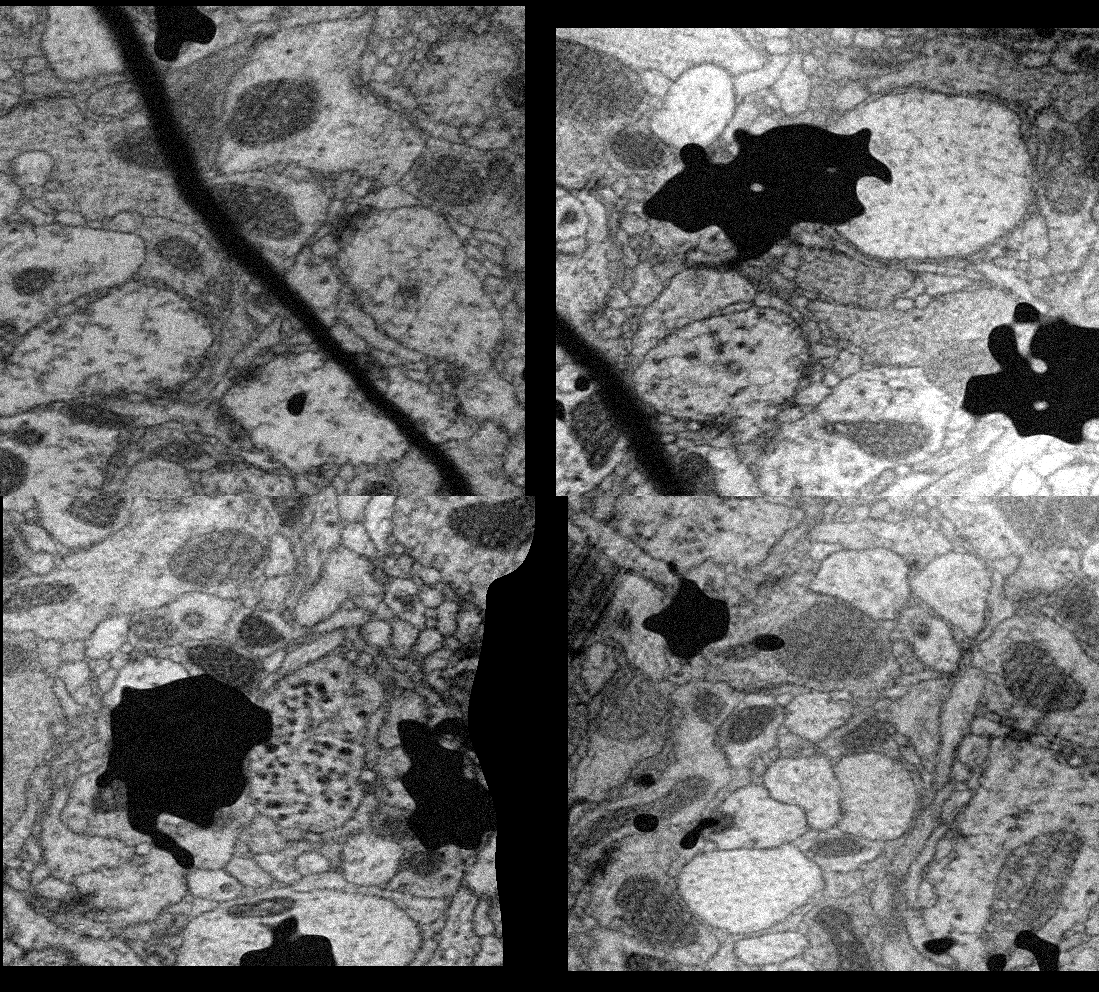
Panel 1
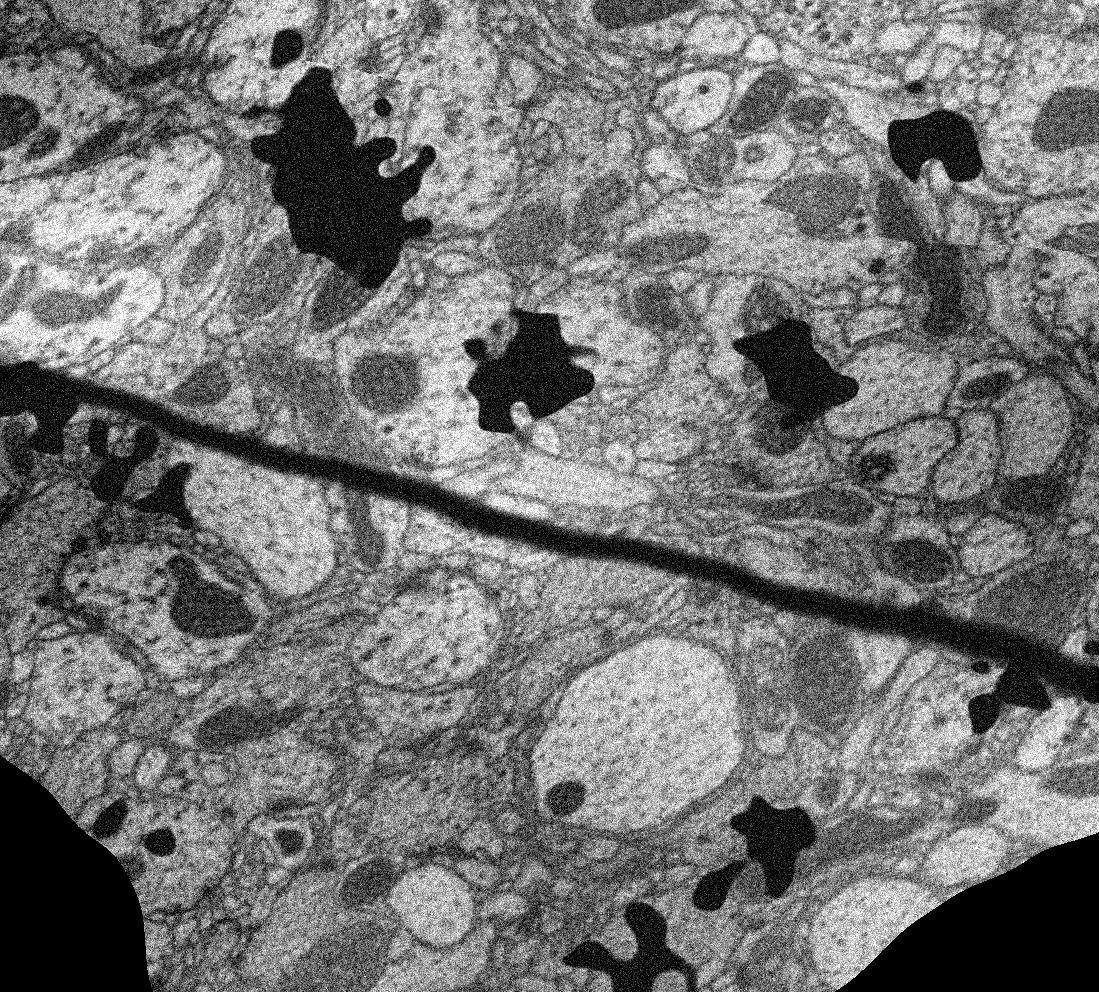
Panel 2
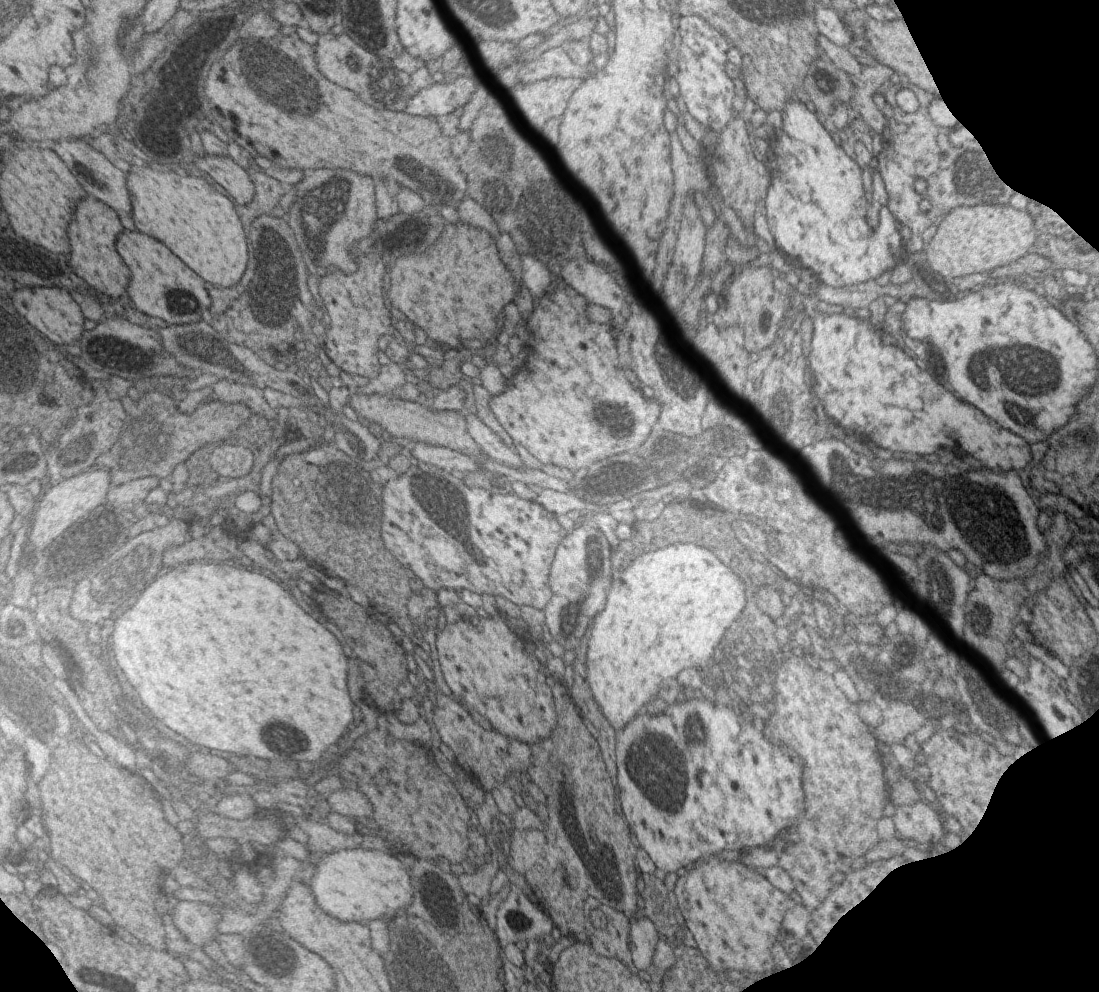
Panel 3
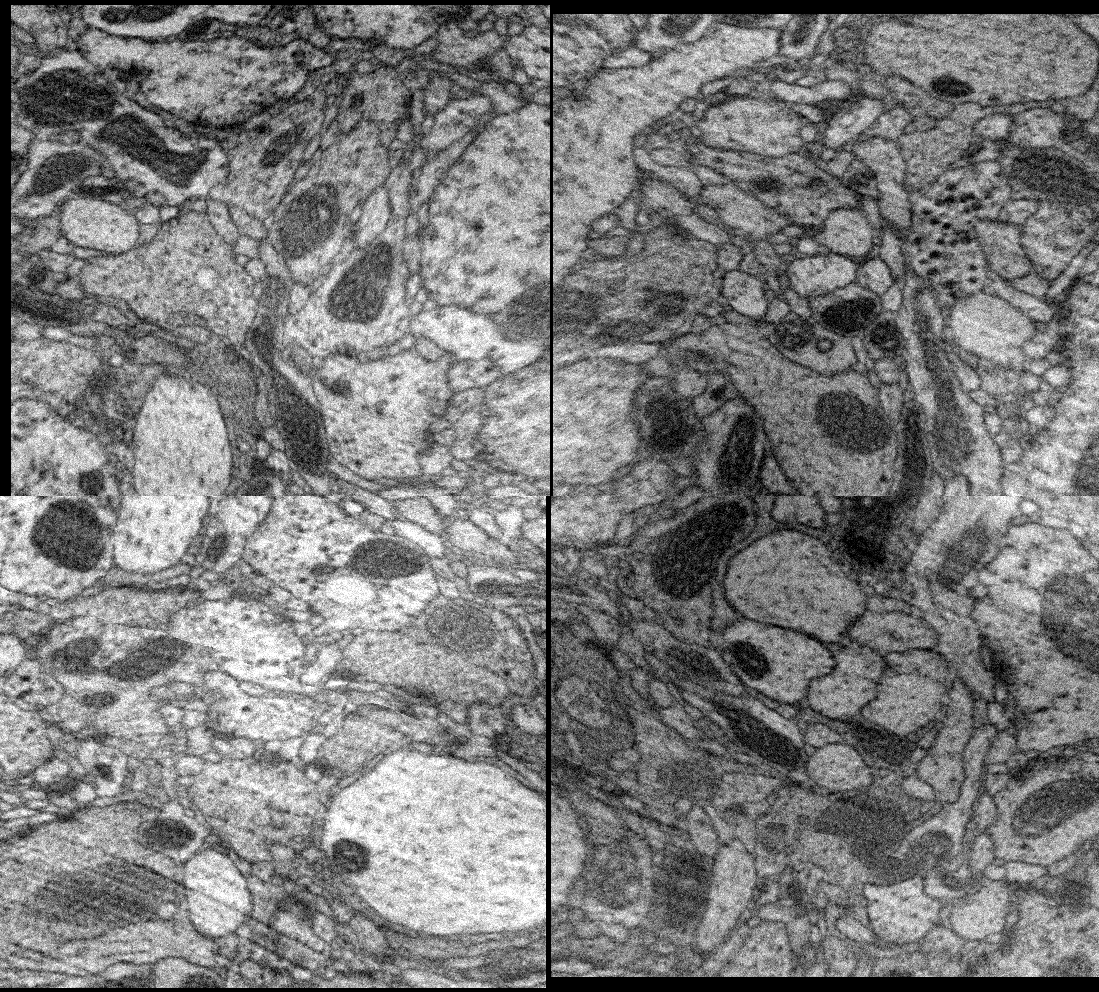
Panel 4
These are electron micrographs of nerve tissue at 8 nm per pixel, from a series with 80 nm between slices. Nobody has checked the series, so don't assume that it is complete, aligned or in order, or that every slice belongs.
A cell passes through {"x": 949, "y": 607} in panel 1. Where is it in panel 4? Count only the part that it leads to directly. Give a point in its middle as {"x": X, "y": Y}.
{"x": 977, "y": 917}

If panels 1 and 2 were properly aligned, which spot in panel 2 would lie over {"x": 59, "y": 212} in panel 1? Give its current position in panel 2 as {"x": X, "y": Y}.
{"x": 97, "y": 367}

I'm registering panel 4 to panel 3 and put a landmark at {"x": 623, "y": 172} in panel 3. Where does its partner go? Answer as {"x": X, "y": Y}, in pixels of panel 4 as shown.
{"x": 541, "y": 159}

